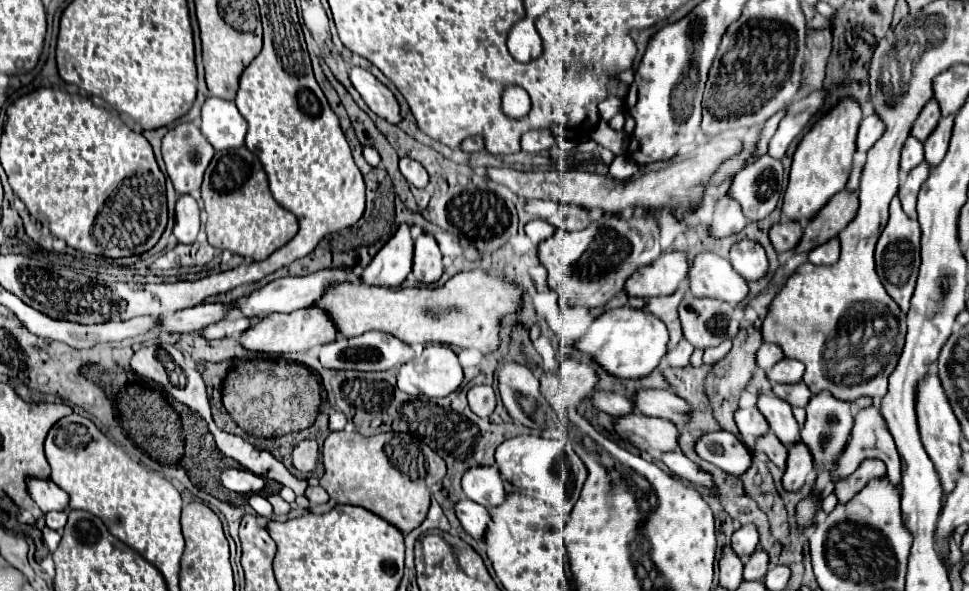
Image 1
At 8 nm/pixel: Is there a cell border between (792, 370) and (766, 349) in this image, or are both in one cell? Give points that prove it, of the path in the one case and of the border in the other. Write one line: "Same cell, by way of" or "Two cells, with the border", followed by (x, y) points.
Two cells, with the border (766, 372), (768, 369), (772, 369), (772, 367), (776, 365), (776, 363), (779, 360), (785, 358)

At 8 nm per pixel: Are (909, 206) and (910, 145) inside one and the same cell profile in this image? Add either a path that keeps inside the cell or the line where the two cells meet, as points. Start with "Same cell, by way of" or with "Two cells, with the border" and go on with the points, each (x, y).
Two cells, with the border (900, 179), (908, 176), (908, 173), (914, 167), (917, 167), (925, 160)

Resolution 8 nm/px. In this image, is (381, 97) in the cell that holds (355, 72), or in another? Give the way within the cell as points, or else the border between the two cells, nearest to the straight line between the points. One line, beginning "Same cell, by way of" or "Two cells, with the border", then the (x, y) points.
Same cell, by way of (368, 86)

